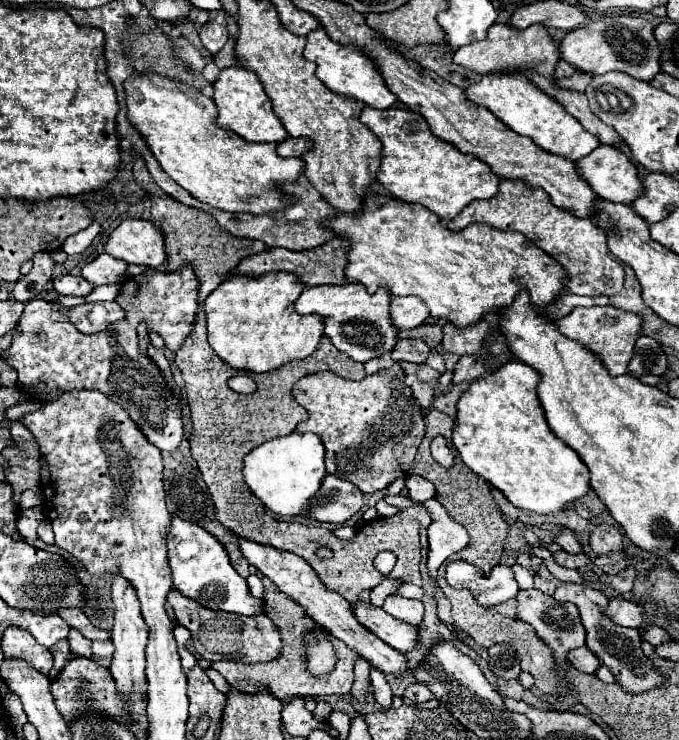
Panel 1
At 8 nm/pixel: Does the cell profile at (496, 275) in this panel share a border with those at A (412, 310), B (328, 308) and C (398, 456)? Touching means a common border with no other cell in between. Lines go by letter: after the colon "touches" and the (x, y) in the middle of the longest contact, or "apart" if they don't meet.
A: touches (416, 297)
B: touches (368, 290)
C: apart

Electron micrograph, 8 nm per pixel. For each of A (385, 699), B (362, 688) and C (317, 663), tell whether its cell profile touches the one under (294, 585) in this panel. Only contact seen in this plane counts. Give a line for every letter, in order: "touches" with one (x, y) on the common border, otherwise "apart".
A: touches (378, 669)
B: touches (366, 660)
C: touches (325, 628)

